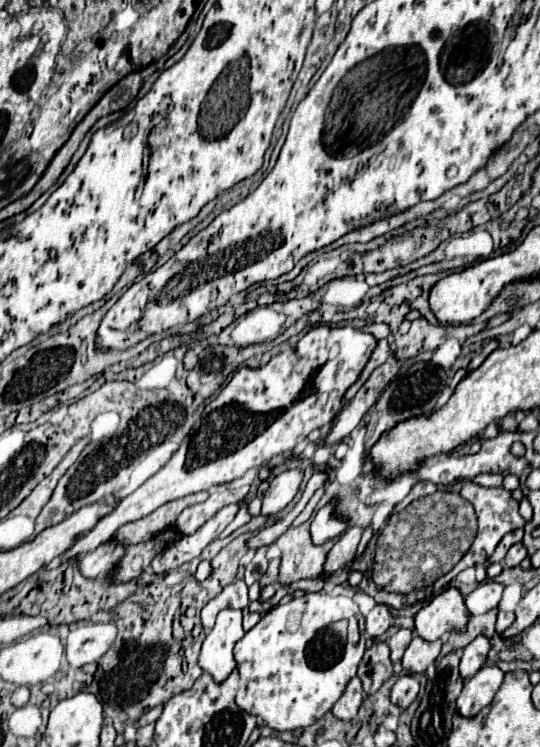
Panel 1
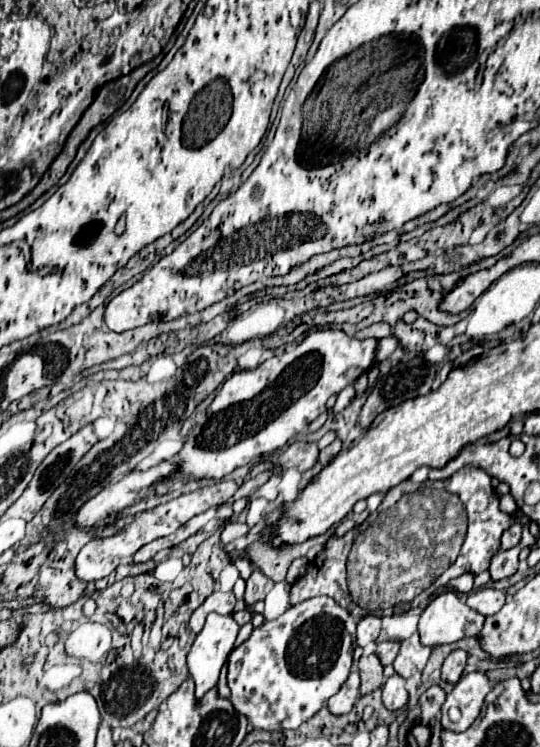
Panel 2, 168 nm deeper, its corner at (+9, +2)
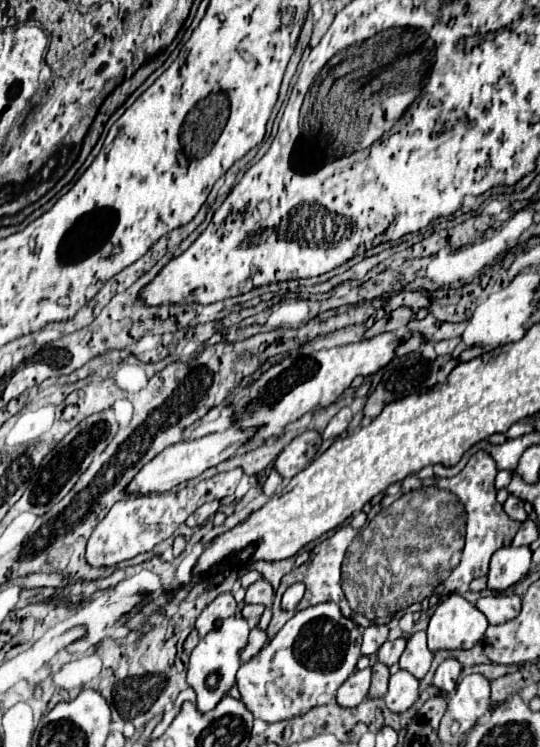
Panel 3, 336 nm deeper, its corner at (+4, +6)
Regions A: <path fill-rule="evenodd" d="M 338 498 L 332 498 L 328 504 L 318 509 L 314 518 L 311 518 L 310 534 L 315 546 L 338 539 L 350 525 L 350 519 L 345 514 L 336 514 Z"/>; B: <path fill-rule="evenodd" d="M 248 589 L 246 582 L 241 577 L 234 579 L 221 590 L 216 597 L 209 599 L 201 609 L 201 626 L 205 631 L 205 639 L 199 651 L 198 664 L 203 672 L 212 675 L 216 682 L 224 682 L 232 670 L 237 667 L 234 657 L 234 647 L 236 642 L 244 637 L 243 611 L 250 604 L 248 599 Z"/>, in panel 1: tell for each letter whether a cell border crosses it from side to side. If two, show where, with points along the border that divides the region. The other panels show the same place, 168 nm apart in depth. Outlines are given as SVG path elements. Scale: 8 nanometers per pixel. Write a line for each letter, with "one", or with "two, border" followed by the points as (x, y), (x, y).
A: one
B: two, border (241, 610), (236, 608), (223, 609), (216, 616), (213, 626), (207, 633)

